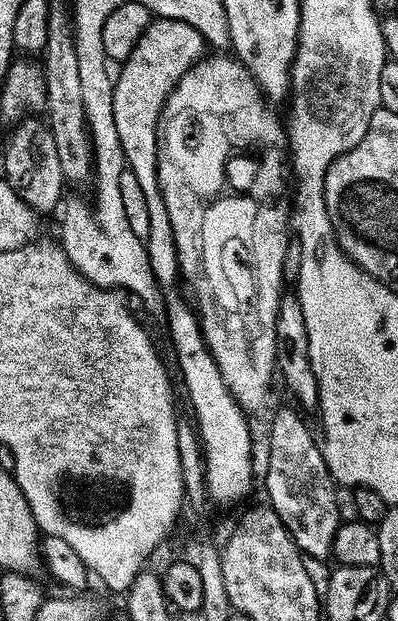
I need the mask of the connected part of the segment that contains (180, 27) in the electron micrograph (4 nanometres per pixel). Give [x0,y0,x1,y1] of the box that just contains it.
[112,19,206,290]

